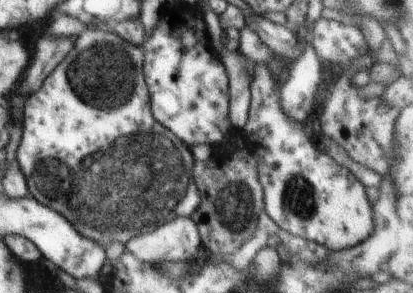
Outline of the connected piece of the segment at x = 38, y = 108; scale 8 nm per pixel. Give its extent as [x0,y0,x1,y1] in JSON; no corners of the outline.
[16,25,200,248]

